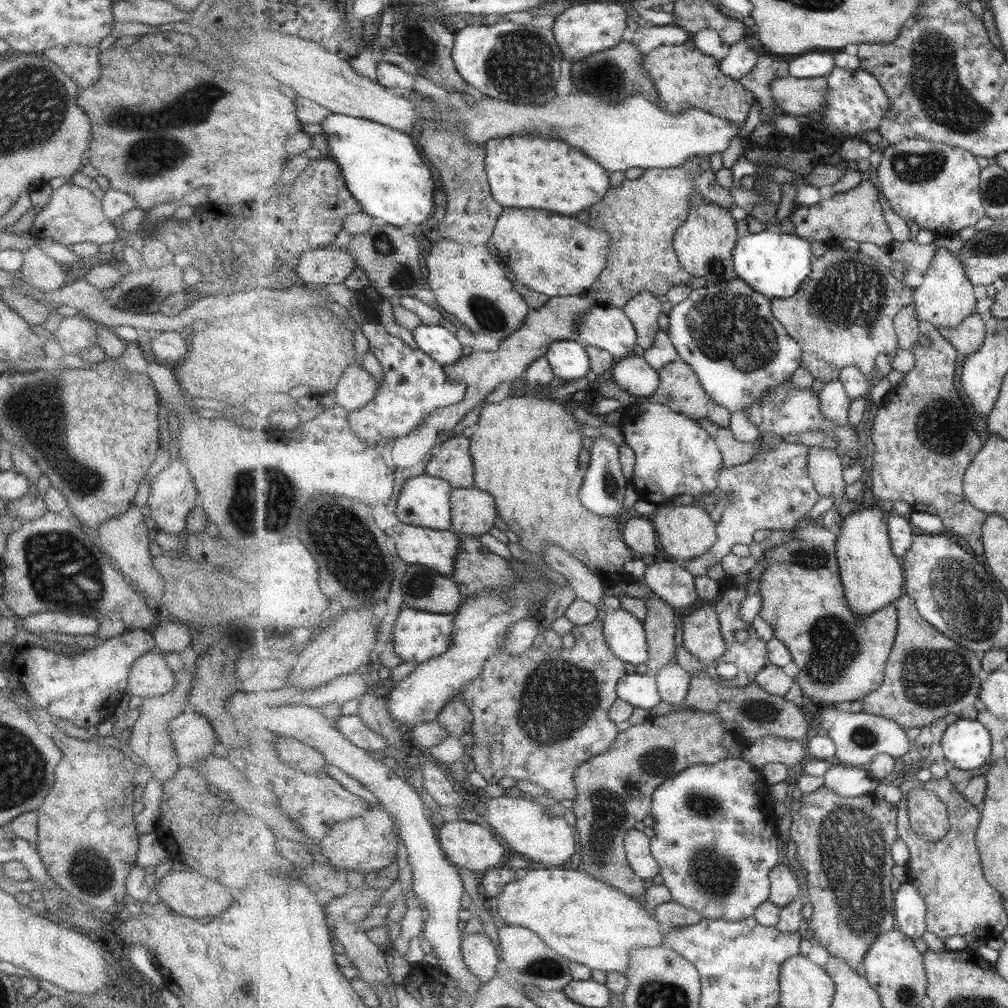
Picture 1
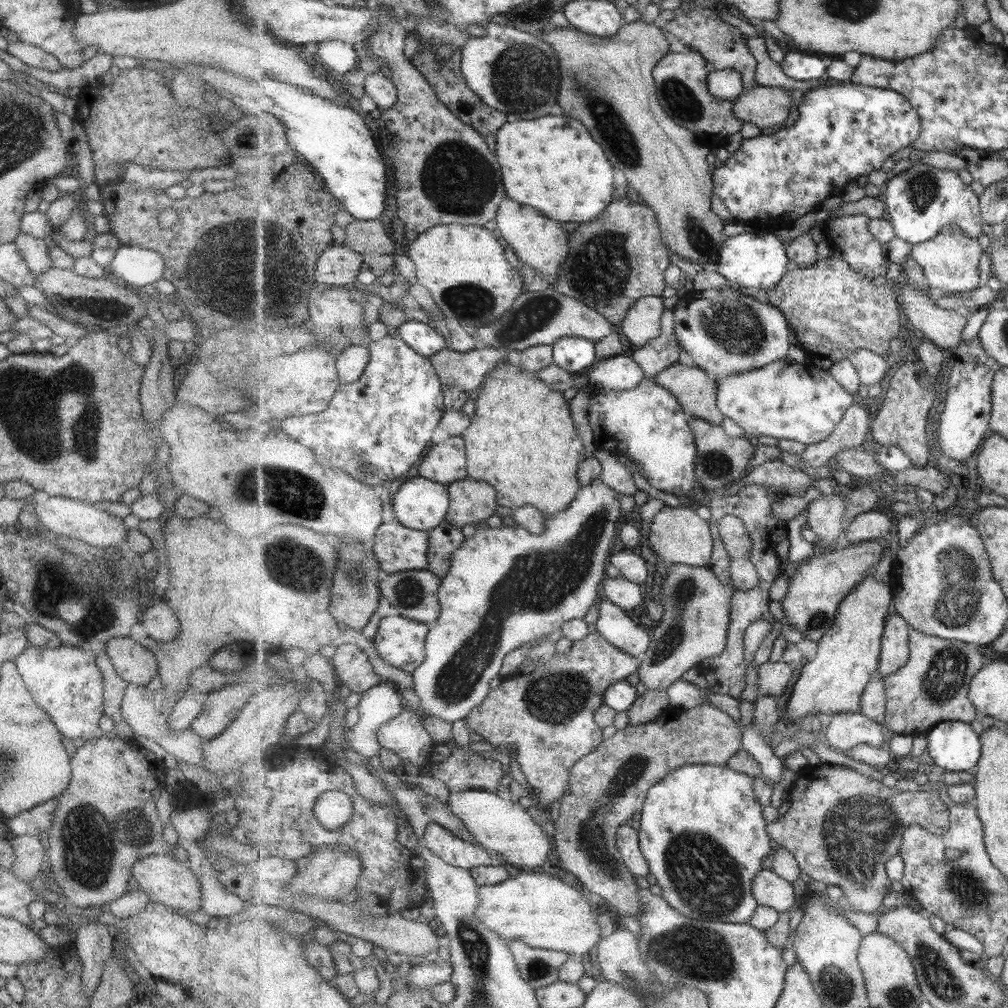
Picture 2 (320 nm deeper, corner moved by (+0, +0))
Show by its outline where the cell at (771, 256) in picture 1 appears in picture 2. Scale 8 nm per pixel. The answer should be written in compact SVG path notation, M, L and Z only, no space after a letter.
M772 228L759 232L756 230L753 233L740 233L724 240L718 262L712 269L725 276L734 287L742 291L754 289L770 291L776 288L792 267L786 247L785 243L774 235Z

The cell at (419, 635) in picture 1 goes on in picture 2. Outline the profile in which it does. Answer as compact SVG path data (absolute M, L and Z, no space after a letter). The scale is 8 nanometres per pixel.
M394 614L382 620L374 646L385 663L414 673L426 659L426 638L430 626Z

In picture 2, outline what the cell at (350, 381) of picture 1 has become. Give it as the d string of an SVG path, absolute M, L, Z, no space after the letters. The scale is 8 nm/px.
M349 346L337 360L338 373L343 386L355 384L357 380L361 380L370 361L371 352L368 346Z

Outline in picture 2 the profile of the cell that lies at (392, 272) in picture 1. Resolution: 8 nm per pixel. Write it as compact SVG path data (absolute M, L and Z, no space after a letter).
M353 219L344 230L344 244L363 255L364 262L377 278L393 273L395 258L402 251L402 243L387 236L381 220Z

